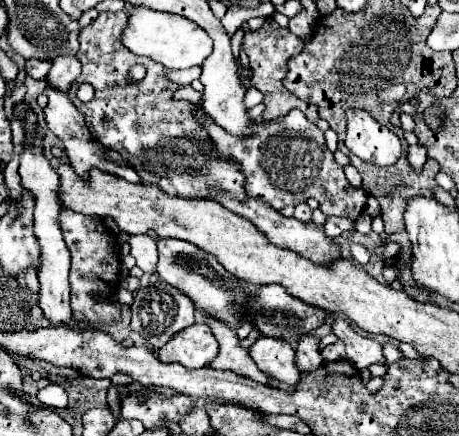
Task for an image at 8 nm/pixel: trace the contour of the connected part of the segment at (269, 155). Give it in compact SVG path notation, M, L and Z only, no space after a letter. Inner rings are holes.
M196 103L192 113L208 131L218 157L230 159L240 165L240 171L246 175L244 189L250 197L264 199L278 211L286 205L298 205L304 203L308 197L314 197L320 203L320 211L324 215L348 217L352 221L364 211L368 195L348 183L342 165L336 163L332 151L328 151L326 147L324 133L314 123L310 123L300 109L292 109L280 119L252 125L252 135L242 139L218 127L218 123L214 123L212 117L204 111L202 103Z

